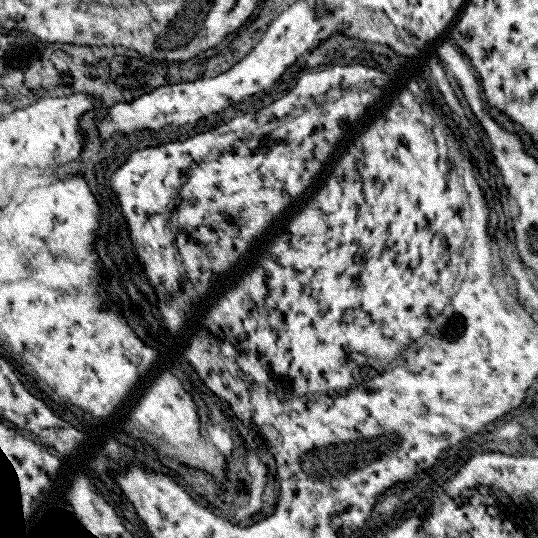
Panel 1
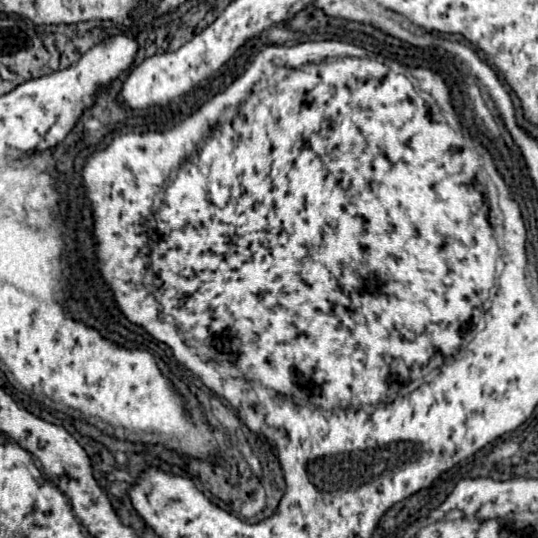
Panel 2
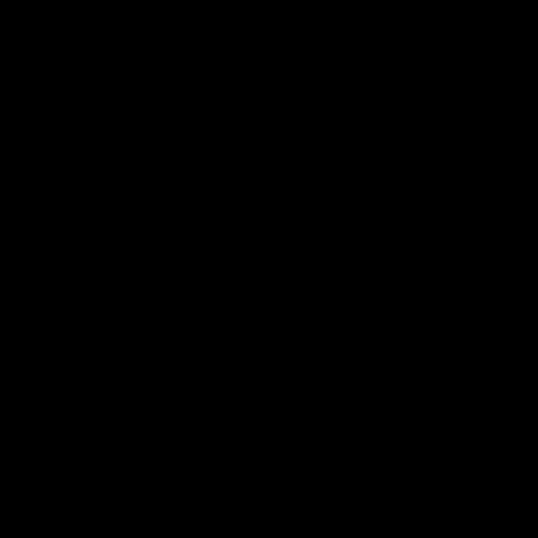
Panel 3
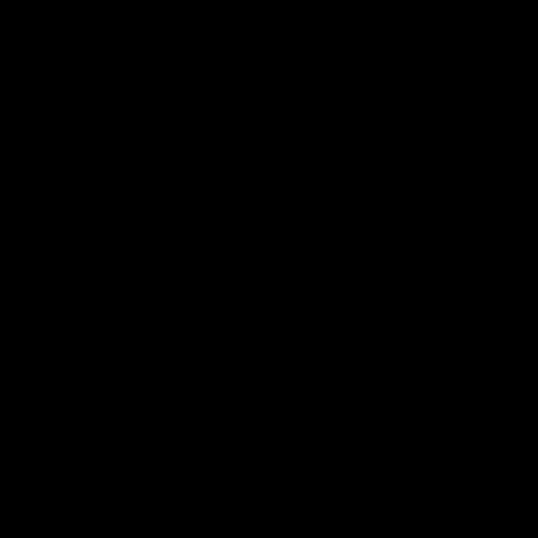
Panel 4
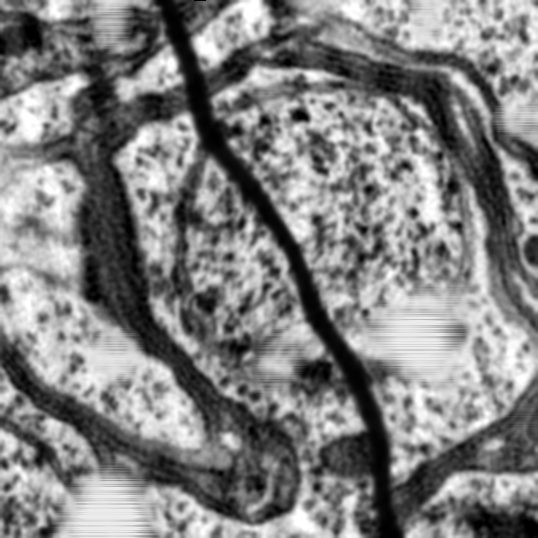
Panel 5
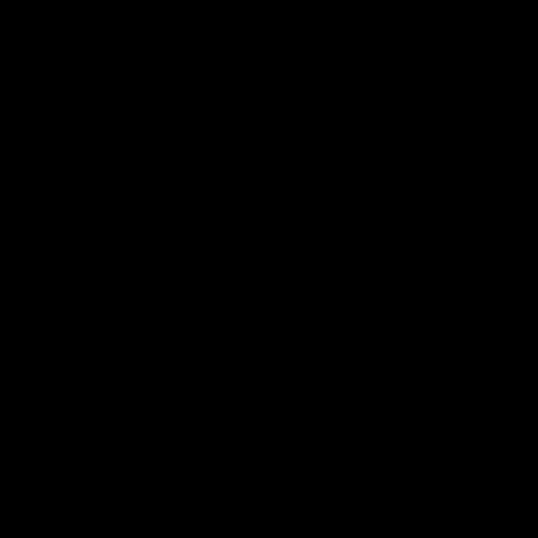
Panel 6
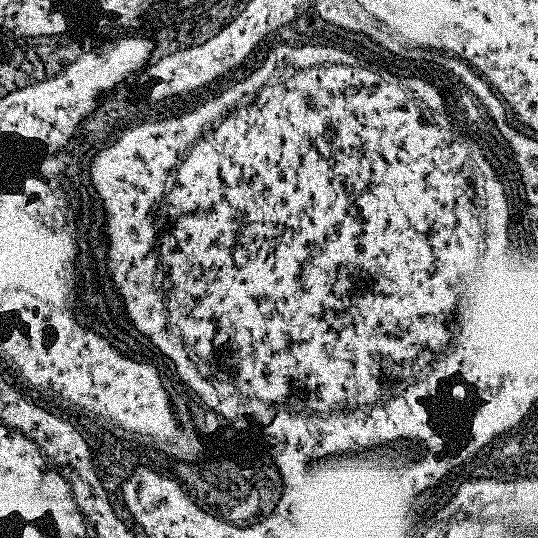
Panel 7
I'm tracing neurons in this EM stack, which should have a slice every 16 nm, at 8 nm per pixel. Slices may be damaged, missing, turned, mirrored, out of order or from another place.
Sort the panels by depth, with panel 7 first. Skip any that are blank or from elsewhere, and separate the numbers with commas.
7, 2, 5, 1

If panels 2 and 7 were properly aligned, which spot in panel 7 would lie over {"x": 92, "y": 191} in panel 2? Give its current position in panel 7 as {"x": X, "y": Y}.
{"x": 105, "y": 189}

